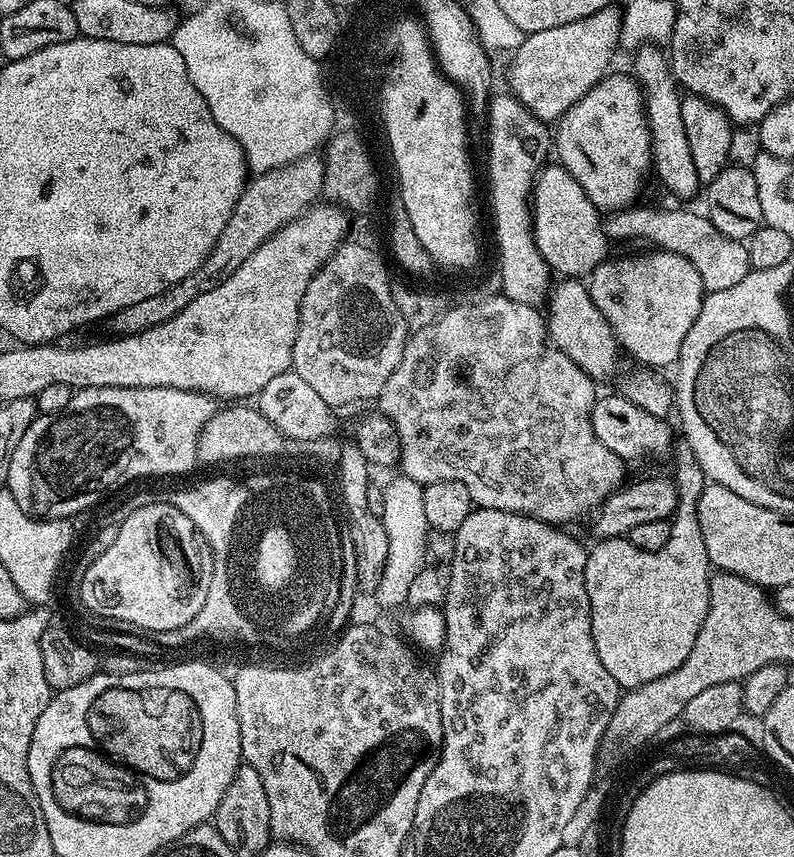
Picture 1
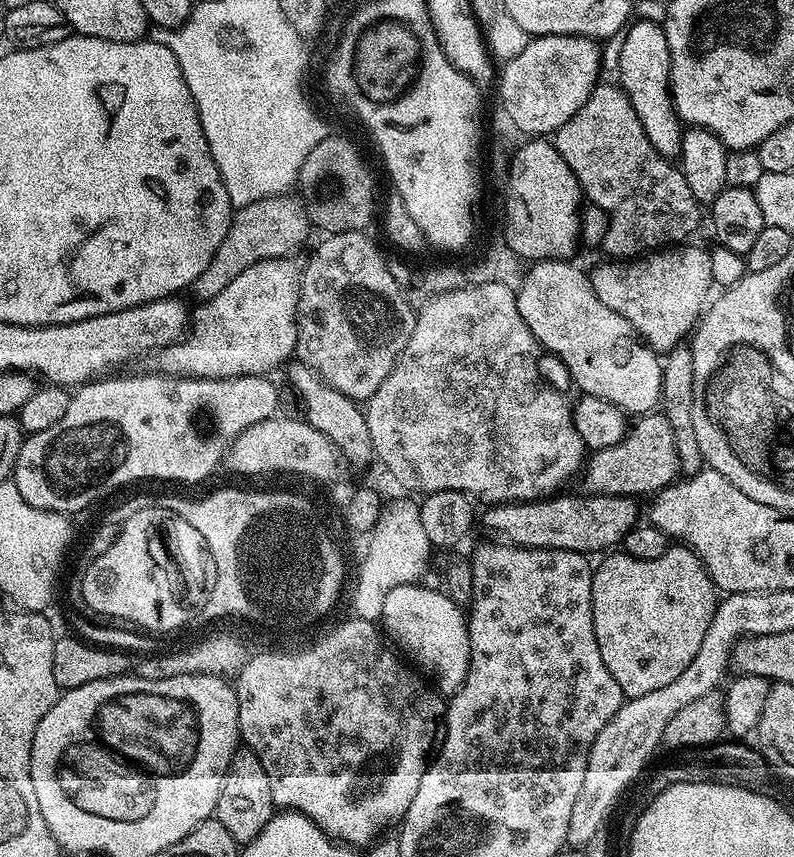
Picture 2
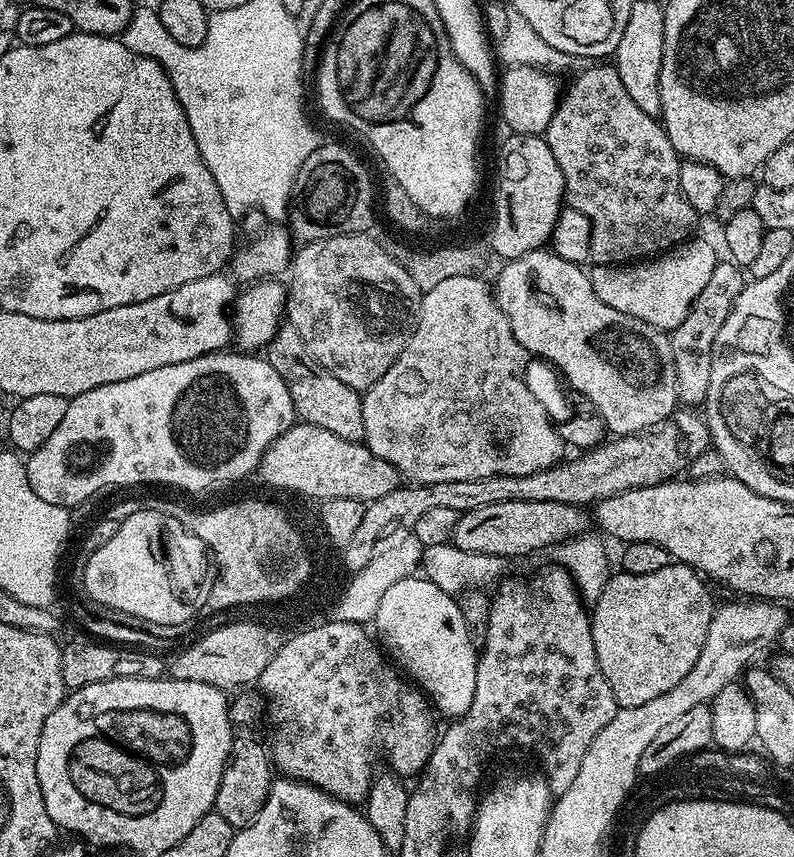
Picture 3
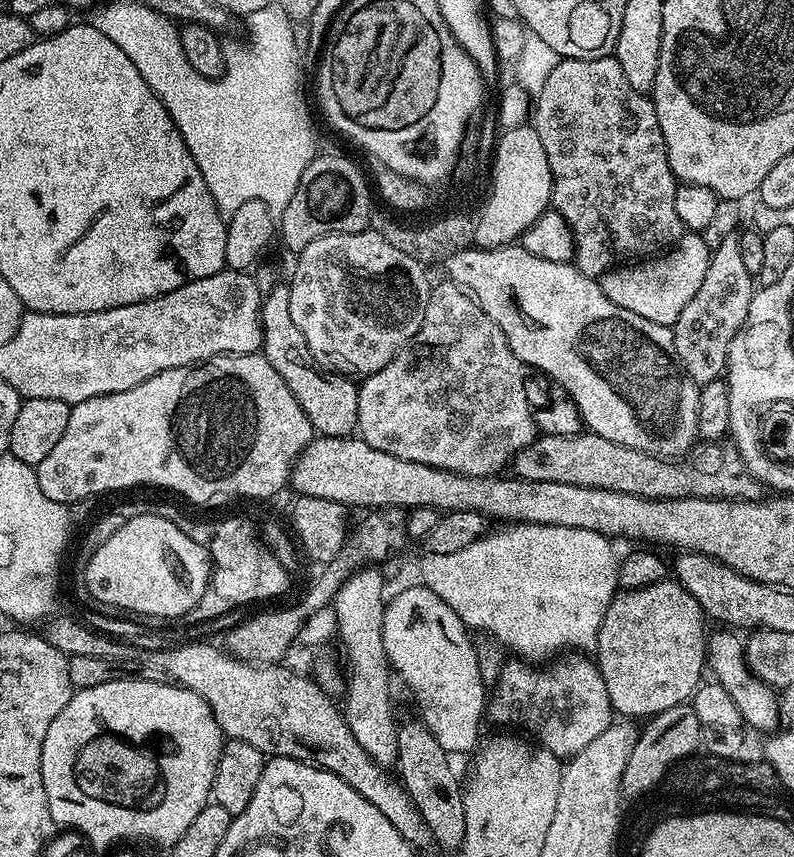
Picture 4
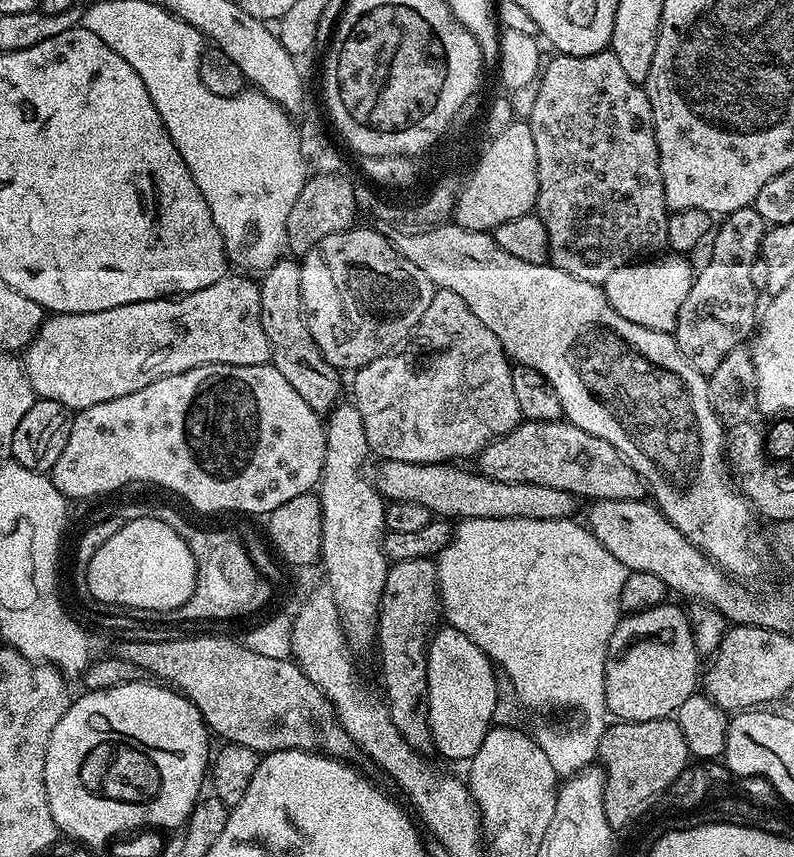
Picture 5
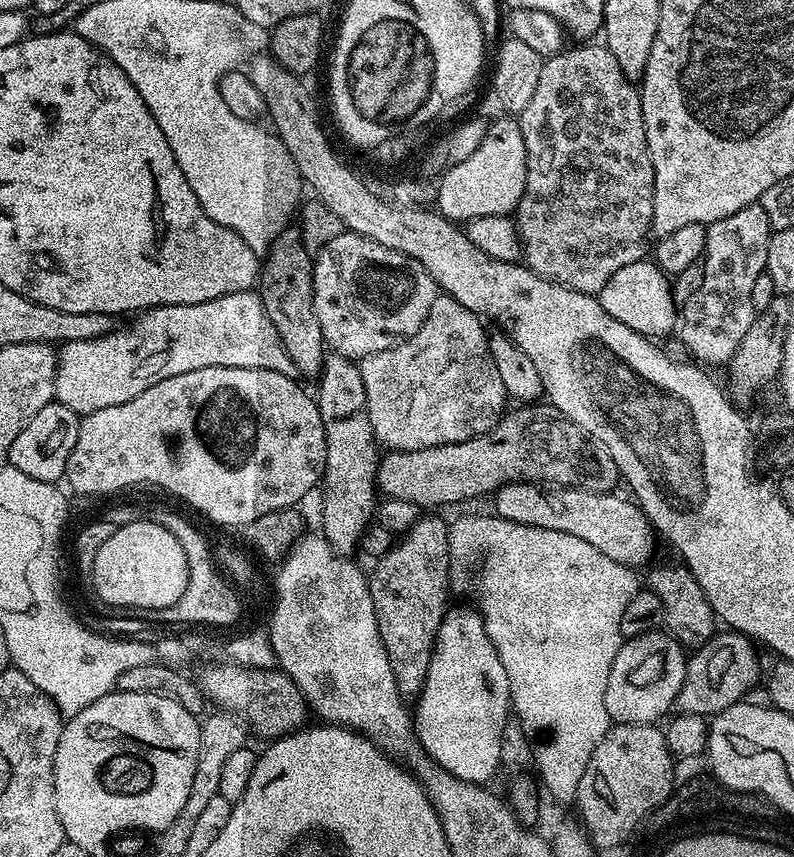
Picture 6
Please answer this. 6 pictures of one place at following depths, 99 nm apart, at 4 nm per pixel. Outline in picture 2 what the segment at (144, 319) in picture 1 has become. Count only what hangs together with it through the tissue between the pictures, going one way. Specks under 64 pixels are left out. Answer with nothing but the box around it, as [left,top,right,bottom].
[191,194,310,302]

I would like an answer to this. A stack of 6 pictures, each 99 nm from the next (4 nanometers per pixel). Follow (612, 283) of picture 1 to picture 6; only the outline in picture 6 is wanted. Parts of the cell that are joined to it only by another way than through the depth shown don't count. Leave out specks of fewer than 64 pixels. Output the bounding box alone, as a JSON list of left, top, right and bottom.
[598,258,678,338]

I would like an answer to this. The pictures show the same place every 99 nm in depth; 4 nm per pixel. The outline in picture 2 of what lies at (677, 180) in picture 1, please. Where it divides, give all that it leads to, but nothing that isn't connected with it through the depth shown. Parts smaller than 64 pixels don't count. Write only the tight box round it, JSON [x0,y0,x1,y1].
[617,19,686,158]

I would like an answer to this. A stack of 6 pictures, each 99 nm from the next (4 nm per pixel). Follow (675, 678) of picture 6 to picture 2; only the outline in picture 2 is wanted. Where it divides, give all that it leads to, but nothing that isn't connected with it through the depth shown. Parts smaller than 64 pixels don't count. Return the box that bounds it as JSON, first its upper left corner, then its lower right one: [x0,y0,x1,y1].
[592,546,718,697]

